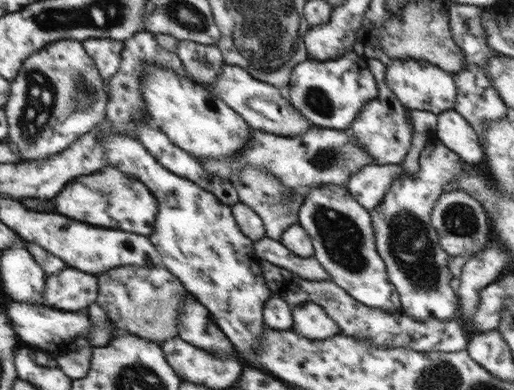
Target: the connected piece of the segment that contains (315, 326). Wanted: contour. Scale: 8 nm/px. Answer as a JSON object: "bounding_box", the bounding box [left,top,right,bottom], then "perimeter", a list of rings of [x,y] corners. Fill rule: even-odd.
{"bounding_box":[292,304,340,340],"perimeter":[[[306,304],[296,305],[292,311],[292,330],[310,340],[330,339],[340,335],[339,325],[322,308]]]}

